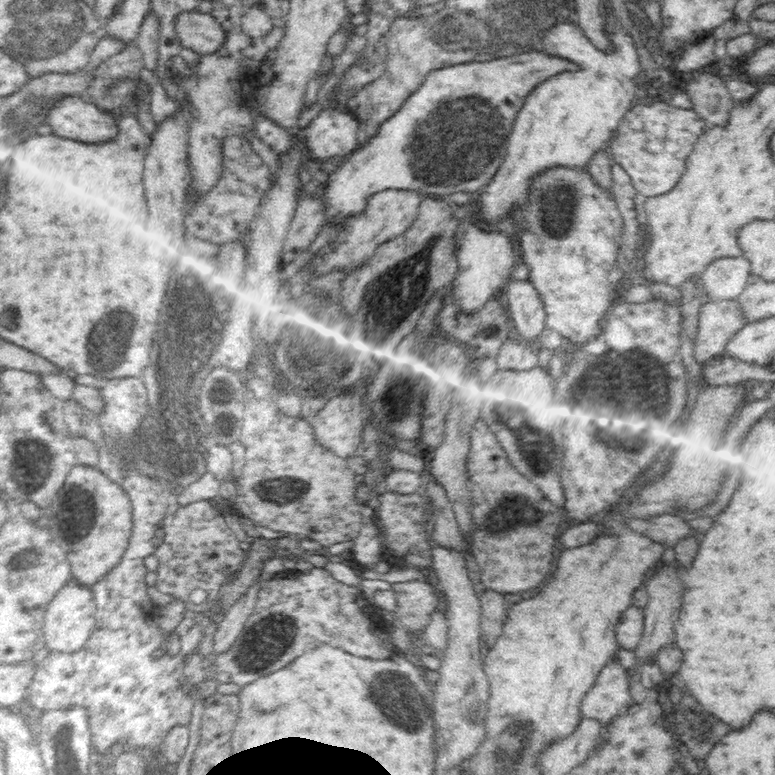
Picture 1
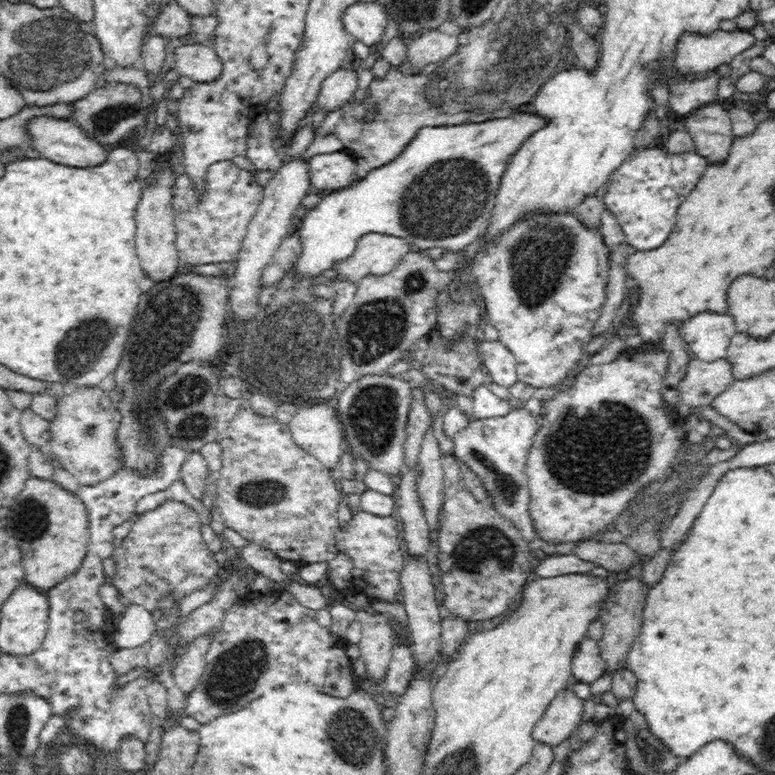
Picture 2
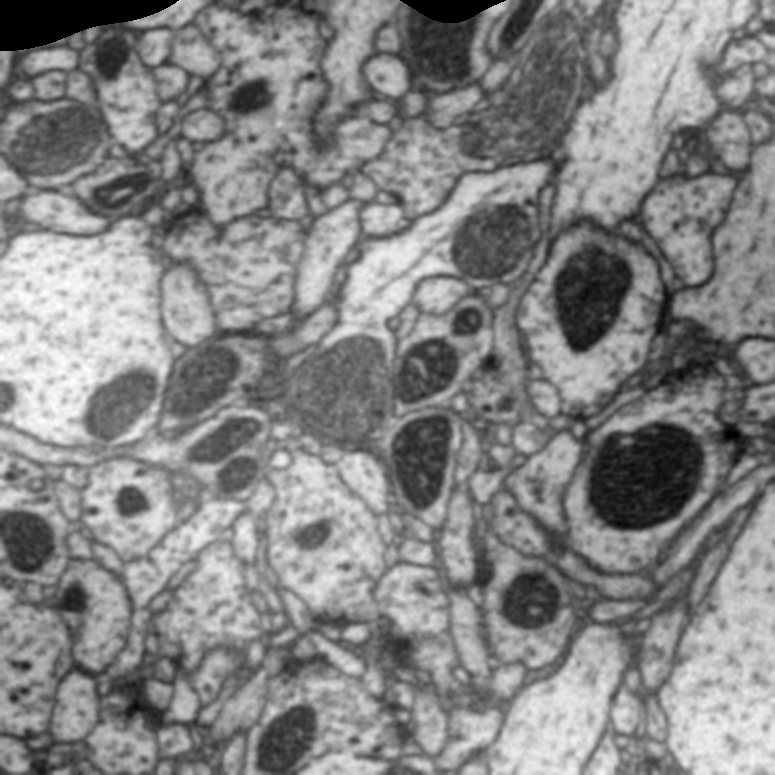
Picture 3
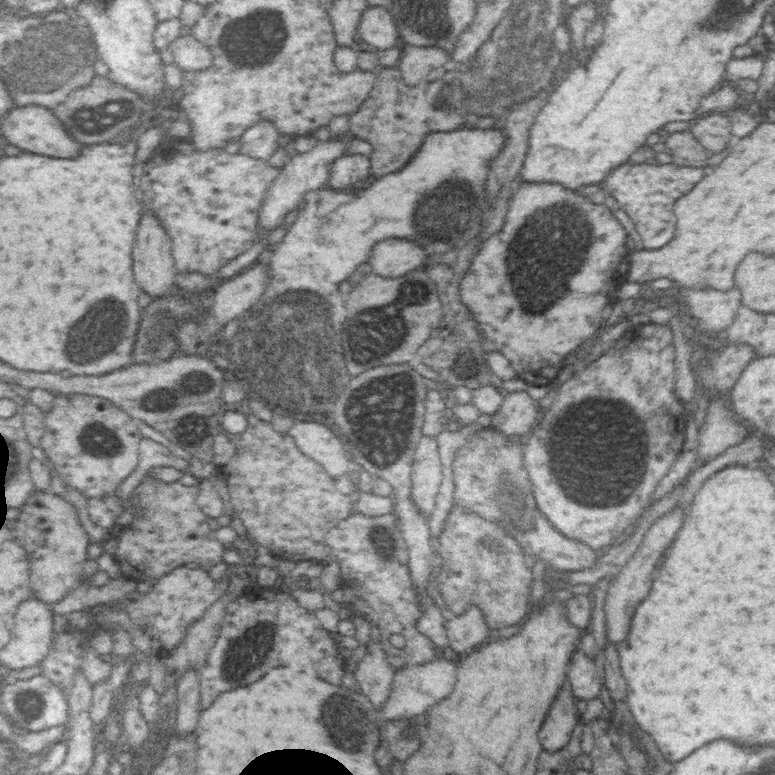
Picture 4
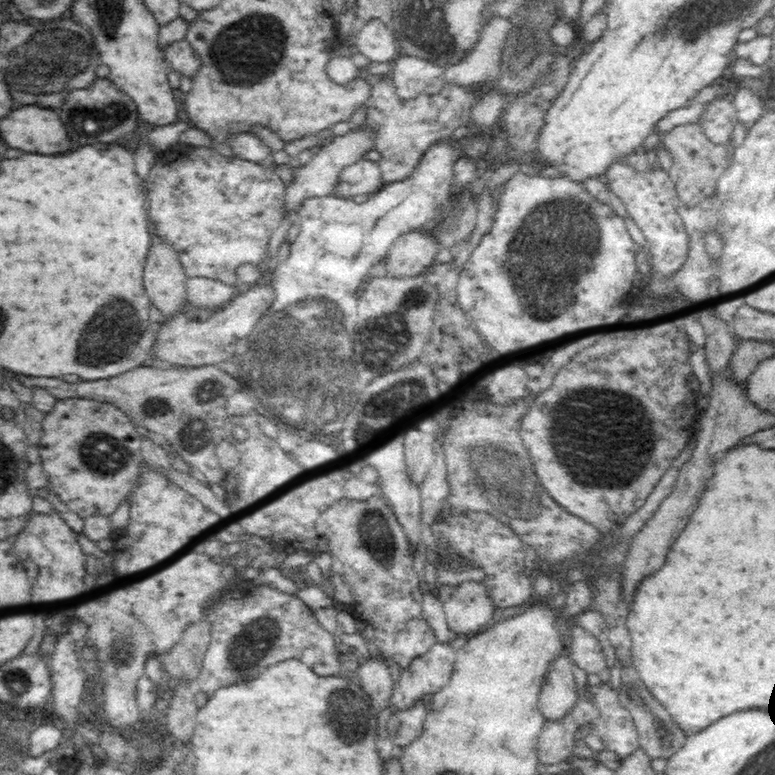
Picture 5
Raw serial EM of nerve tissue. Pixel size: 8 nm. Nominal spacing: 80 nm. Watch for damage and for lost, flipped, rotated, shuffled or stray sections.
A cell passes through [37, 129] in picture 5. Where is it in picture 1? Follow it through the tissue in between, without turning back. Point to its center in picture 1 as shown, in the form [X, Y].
[77, 119]

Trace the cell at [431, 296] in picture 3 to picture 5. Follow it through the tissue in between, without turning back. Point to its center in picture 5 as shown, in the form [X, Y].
[412, 255]

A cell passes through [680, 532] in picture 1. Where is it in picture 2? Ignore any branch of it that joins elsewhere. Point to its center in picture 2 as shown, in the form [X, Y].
[616, 557]

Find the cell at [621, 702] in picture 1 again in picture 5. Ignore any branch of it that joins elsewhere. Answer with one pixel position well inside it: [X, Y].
[560, 696]

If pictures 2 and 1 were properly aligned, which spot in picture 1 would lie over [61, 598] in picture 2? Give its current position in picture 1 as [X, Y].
[104, 598]

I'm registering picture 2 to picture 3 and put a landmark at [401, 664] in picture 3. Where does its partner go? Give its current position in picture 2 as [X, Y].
[353, 605]

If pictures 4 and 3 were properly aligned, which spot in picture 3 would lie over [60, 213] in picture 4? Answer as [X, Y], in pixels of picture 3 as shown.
[77, 281]

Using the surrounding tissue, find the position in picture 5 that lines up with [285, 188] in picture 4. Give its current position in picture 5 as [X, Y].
[289, 197]

